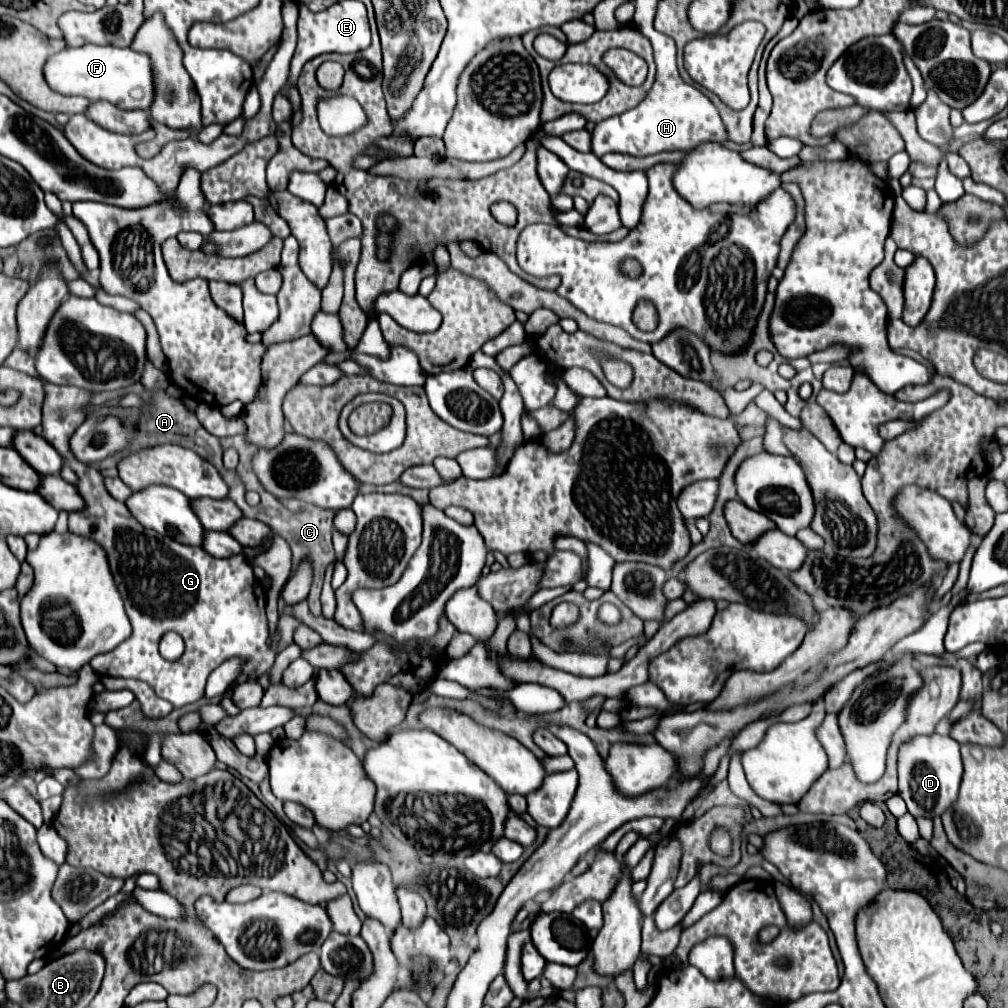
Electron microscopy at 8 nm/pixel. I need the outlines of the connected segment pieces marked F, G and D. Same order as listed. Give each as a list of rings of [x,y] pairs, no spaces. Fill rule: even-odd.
[[[84,45],[52,55],[44,67],[48,85],[62,95],[80,95],[90,101],[110,101],[120,109],[150,109],[154,101],[154,71],[146,53],[132,47]]]
[[[44,383],[42,437],[78,475],[78,491],[86,501],[84,511],[70,513],[68,531],[102,545],[132,623],[132,635],[114,651],[96,655],[90,661],[90,667],[100,677],[144,681],[160,699],[170,701],[174,707],[198,701],[204,695],[208,675],[226,659],[244,659],[242,679],[264,675],[276,659],[280,631],[276,629],[270,633],[266,619],[266,593],[262,591],[260,581],[254,579],[252,567],[246,563],[244,555],[218,559],[202,547],[188,547],[142,527],[134,515],[130,515],[130,509],[106,491],[102,473],[74,459],[70,451],[70,435],[88,417],[86,407],[90,401],[92,393],[82,391],[80,387]],[[168,631],[180,633],[186,645],[184,655],[176,661],[164,659],[158,651],[158,643]]]
[[[938,733],[918,735],[906,745],[902,745],[902,751],[898,755],[898,773],[900,773],[898,793],[906,801],[908,813],[914,819],[940,817],[958,799],[958,791],[964,775],[960,745],[948,735],[946,737]]]

